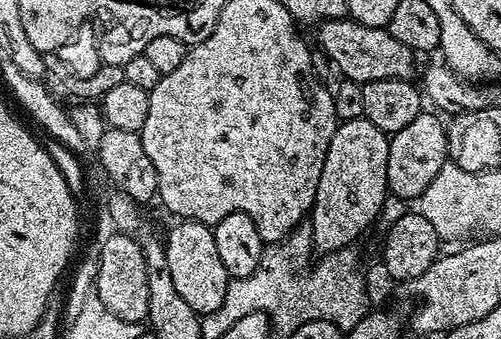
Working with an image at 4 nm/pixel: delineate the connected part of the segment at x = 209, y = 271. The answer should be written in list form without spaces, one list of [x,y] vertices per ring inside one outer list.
[[[183,219],[174,222],[169,236],[165,235],[165,256],[167,269],[171,269],[171,282],[175,290],[191,309],[198,315],[215,313],[219,305],[223,305],[223,297],[227,297],[227,285],[230,278],[227,269],[223,269],[223,260],[219,257],[219,248],[215,246],[213,227],[208,223],[197,223],[194,219]]]

